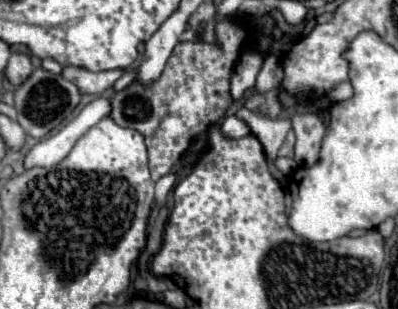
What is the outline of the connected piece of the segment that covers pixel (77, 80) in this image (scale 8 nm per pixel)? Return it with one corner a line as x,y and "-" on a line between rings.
65,67
63,69
63,77
69,79
71,83
75,83
79,87
81,93
89,93
89,95
101,95
103,91
107,91
109,87
113,87
113,83
123,75
123,71
85,71
81,67

